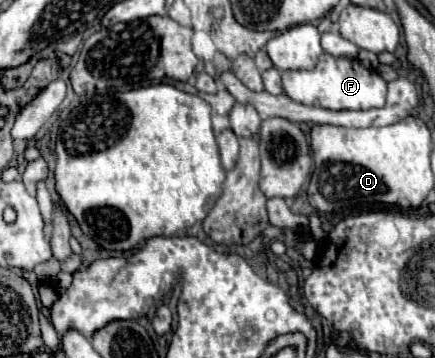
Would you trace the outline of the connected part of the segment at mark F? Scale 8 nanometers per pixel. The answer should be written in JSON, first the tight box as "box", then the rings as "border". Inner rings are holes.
{"box":[283,53,387,111],"border":[[[329,53],[319,57],[319,63],[311,71],[285,71],[283,77],[283,91],[295,103],[309,105],[309,107],[323,107],[331,111],[359,111],[371,107],[383,107],[387,95],[387,83],[377,75],[377,71],[363,67],[357,59],[339,59]]]}

